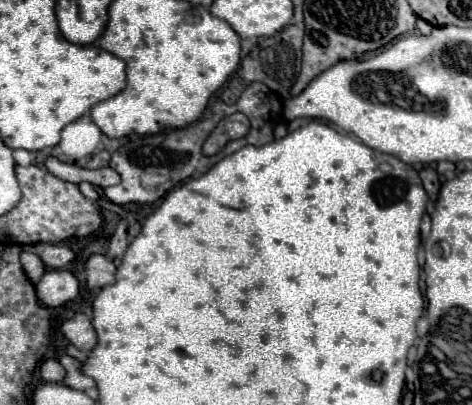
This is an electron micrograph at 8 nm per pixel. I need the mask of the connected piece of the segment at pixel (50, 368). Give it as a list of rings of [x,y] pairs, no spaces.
[[[46,360],[40,366],[40,374],[42,374],[44,382],[56,382],[56,384],[60,384],[64,380],[64,376],[66,376],[66,370],[62,368],[62,364],[58,360]]]

